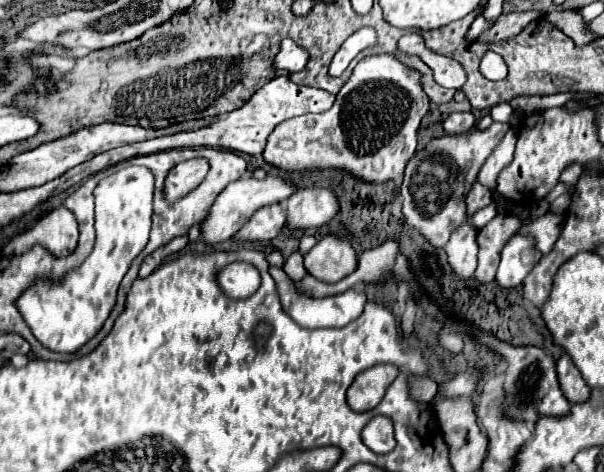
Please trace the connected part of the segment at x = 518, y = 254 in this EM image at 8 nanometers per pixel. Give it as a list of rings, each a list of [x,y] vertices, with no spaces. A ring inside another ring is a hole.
[[[522,236],[510,238],[500,252],[496,282],[504,288],[518,286],[540,258],[542,254],[534,250],[534,240],[522,238]]]

